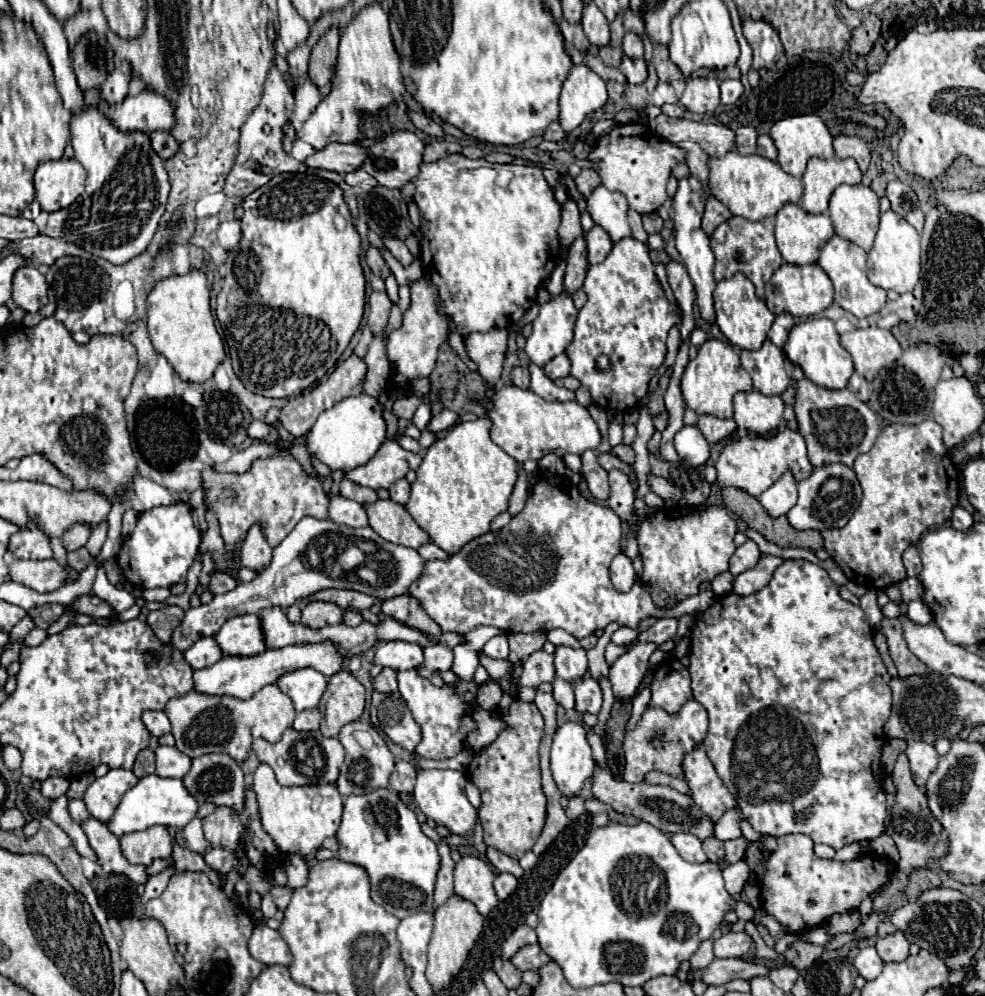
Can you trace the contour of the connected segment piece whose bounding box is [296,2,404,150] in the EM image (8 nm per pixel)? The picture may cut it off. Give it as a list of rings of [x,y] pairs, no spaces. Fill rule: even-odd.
[[[378,2],[364,6],[352,22],[340,32],[338,64],[336,64],[336,88],[318,104],[310,118],[296,130],[296,138],[308,142],[314,150],[322,150],[330,142],[356,142],[360,140],[358,110],[376,112],[404,94],[400,58],[394,50],[386,12]]]

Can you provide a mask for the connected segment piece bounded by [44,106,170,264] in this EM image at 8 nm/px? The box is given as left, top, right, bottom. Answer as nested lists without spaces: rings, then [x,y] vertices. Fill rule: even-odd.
[[[88,106],[70,124],[74,158],[86,168],[86,190],[76,208],[52,212],[46,236],[62,236],[112,264],[126,264],[142,254],[164,214],[170,192],[164,160],[152,150],[146,132],[122,132],[96,106]]]

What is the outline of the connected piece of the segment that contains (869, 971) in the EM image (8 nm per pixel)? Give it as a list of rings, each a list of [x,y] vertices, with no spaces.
[[[864,946],[860,948],[860,952],[856,954],[856,958],[852,960],[854,968],[858,970],[858,974],[866,980],[874,980],[880,972],[882,972],[882,958],[876,954],[876,948],[874,946]]]

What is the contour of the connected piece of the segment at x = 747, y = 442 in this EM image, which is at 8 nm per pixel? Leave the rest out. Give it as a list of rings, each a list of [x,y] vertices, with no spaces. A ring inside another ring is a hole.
[[[784,426],[784,430],[778,430],[776,434],[770,436],[746,436],[728,442],[716,460],[716,472],[718,472],[716,482],[720,486],[740,488],[758,498],[768,486],[780,480],[780,474],[784,474],[784,470],[792,470],[796,482],[808,478],[808,474],[812,474],[814,470],[812,464],[808,462],[806,442],[802,434],[792,426]]]

